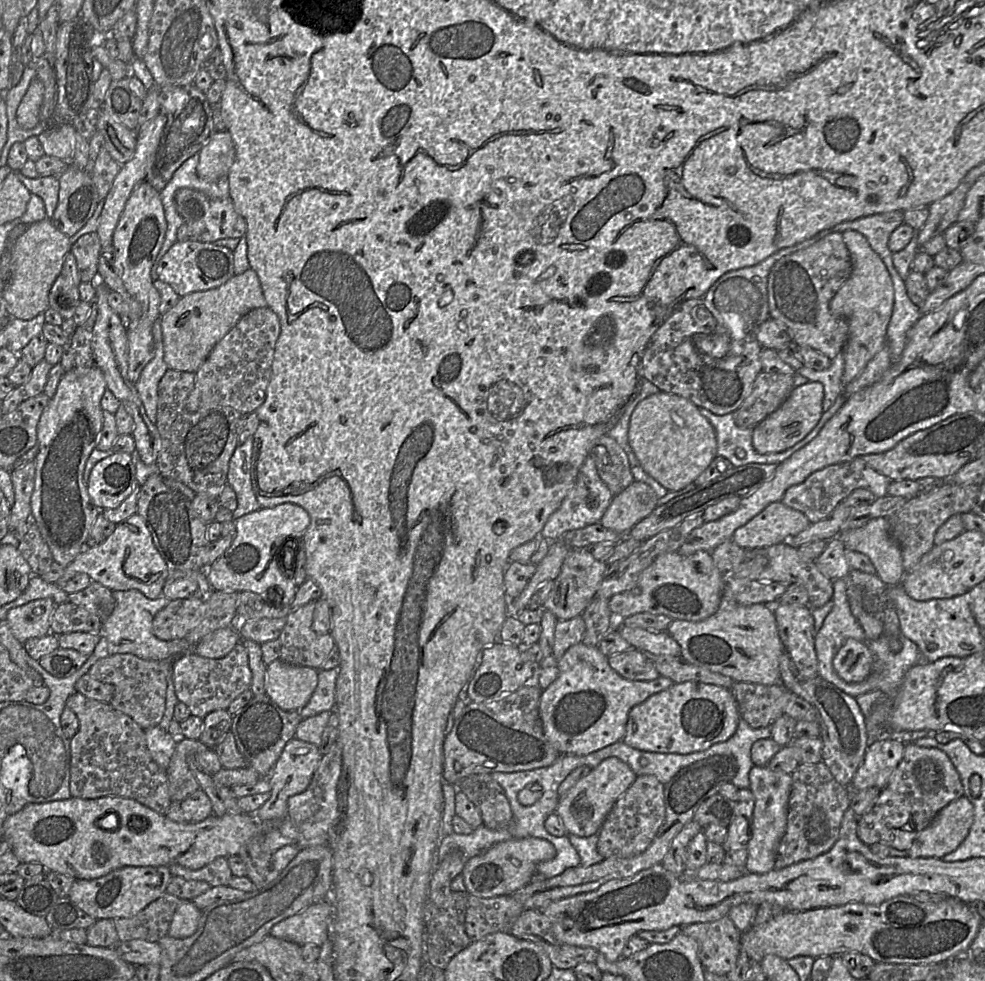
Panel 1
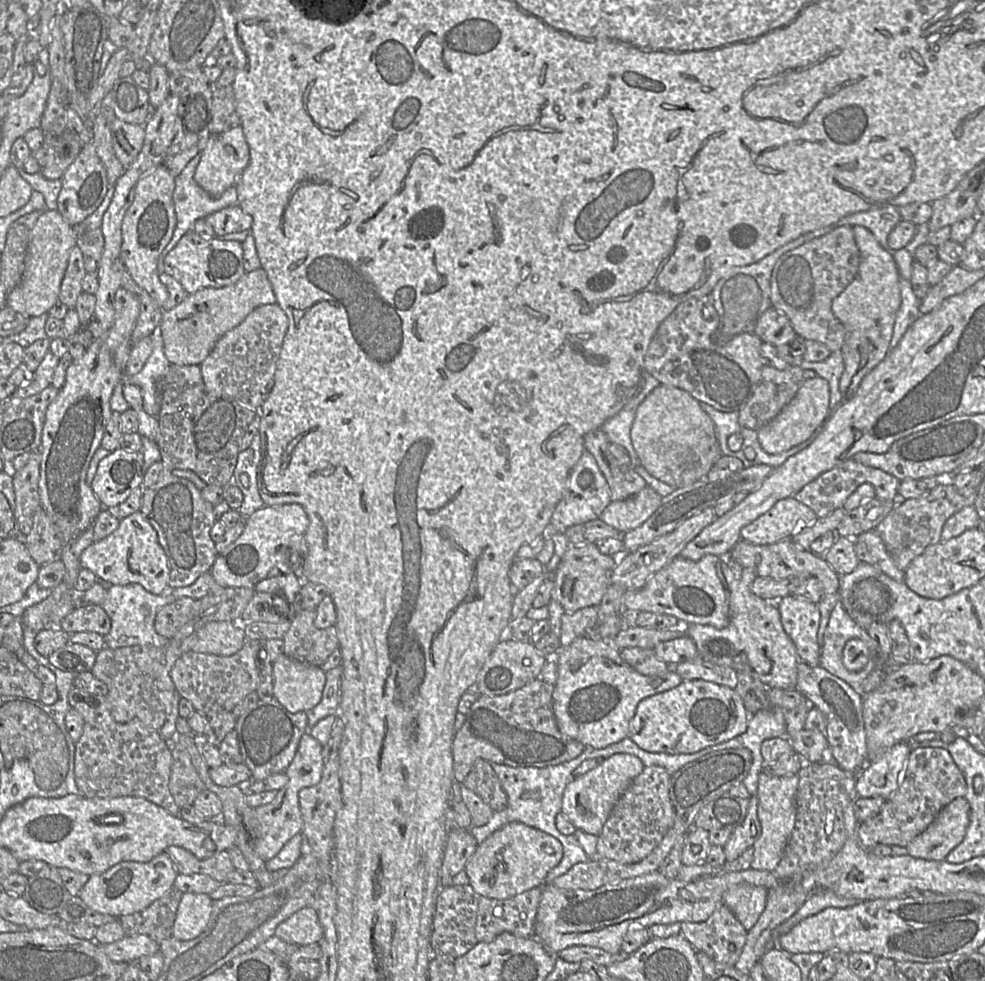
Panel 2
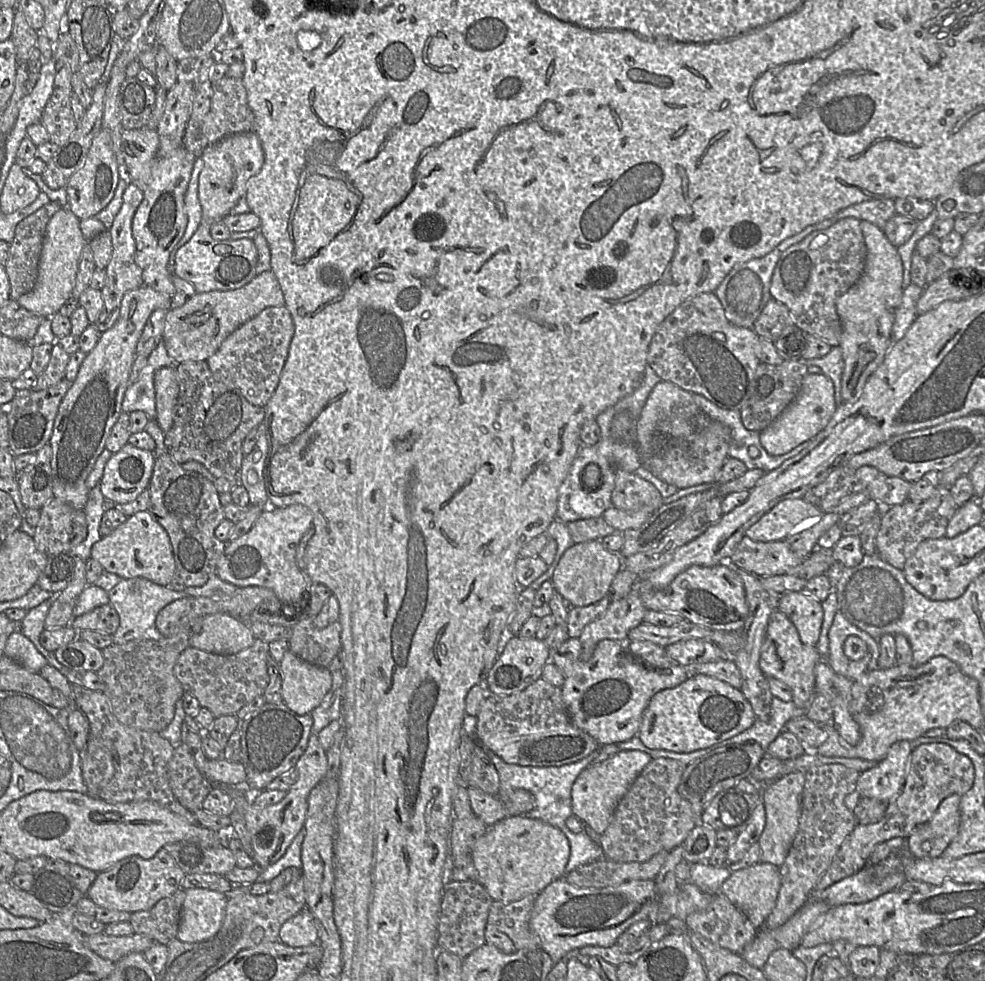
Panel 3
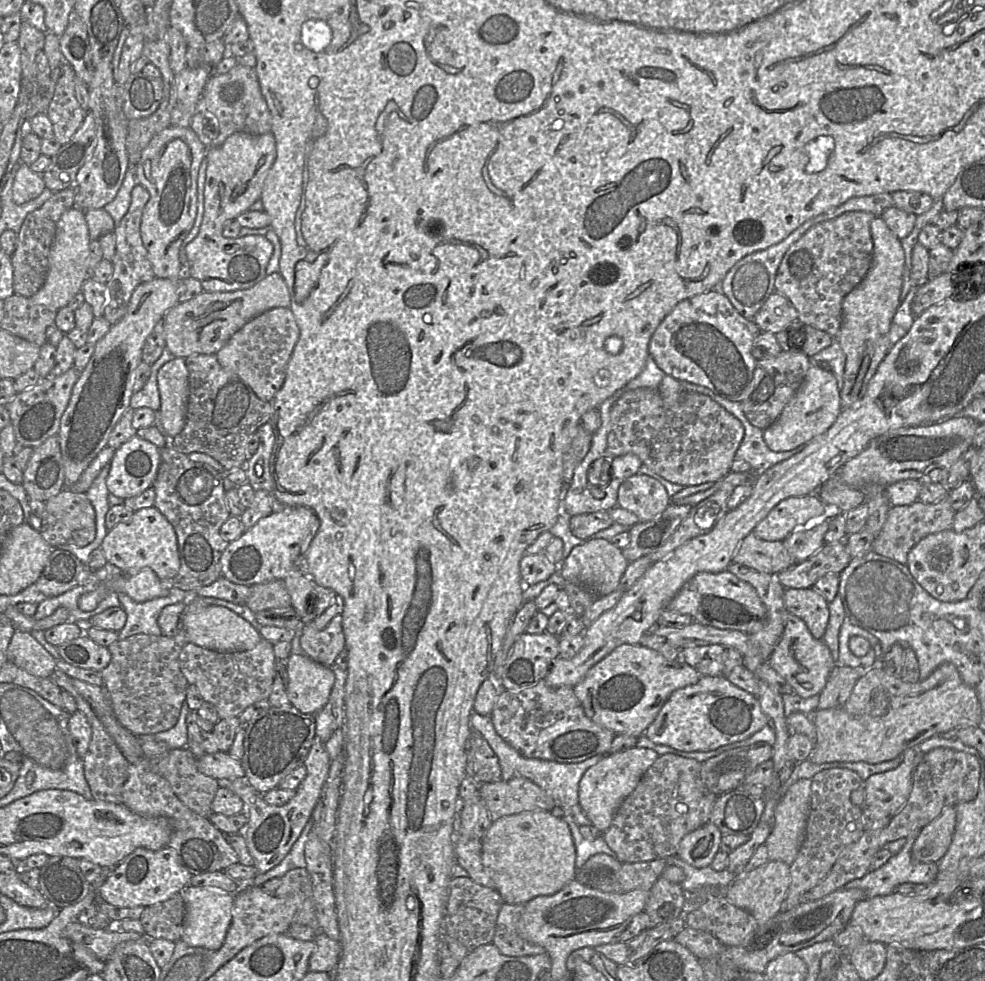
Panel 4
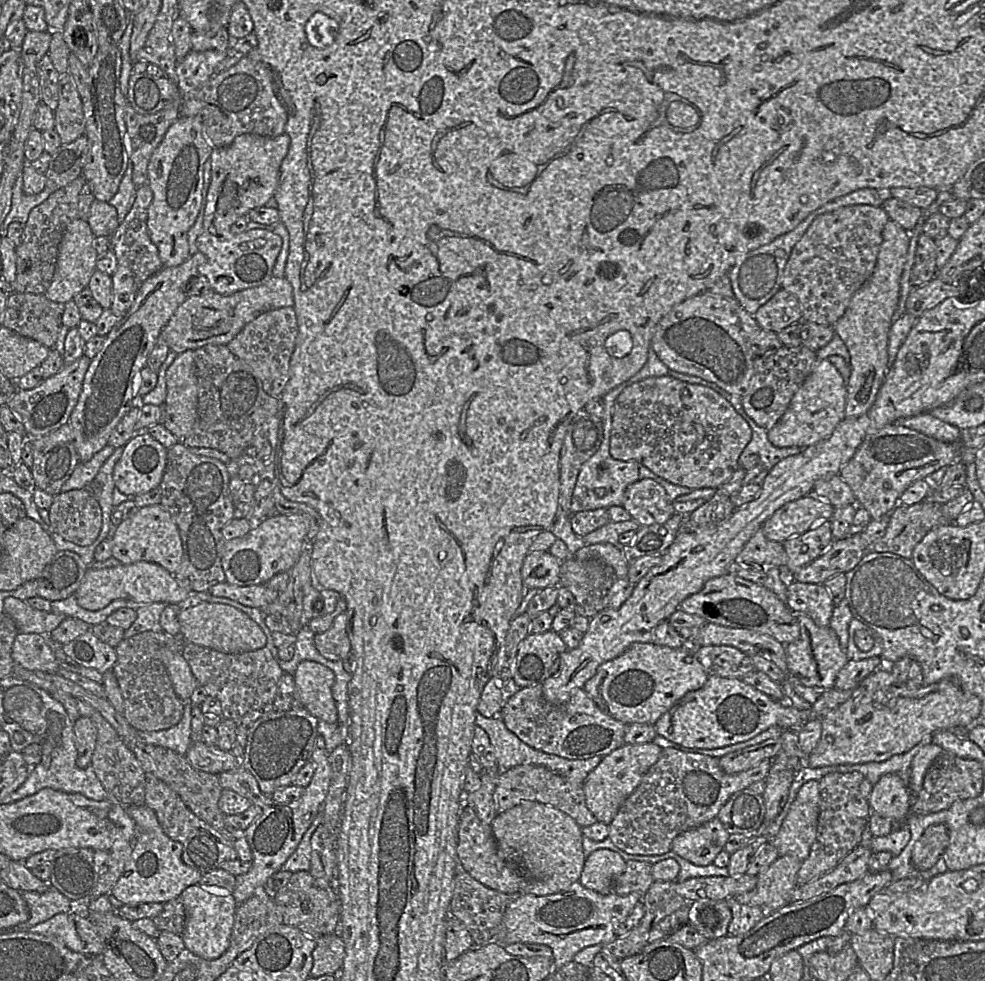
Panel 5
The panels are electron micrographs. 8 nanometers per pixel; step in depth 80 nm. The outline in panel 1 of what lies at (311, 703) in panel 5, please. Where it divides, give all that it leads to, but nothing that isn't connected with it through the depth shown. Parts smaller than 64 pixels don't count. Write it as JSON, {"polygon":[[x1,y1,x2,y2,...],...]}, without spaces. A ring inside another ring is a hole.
{"polygon":[[276,659,266,668,265,694,285,711,299,711,318,683,318,670,294,666]]}

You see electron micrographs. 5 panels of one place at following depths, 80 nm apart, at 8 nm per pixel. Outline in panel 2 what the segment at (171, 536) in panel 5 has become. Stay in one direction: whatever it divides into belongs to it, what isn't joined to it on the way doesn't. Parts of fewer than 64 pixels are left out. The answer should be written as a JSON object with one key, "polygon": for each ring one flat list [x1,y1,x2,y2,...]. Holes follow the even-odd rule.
{"polygon":[[139,511,121,519,114,532,88,546,79,556,79,562,81,568,94,572,98,580,112,585,138,583,155,595,161,595,169,589,167,557,158,542,155,529]]}

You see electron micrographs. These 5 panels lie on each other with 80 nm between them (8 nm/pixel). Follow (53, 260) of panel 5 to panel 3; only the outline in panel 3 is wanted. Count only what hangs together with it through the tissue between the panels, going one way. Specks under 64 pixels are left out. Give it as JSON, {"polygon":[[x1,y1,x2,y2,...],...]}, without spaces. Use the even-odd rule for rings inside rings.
{"polygon":[[50,201,17,224,10,243,9,256,4,264,10,283,10,299,16,300,33,289,38,276,38,265,47,224,61,208,59,203]]}

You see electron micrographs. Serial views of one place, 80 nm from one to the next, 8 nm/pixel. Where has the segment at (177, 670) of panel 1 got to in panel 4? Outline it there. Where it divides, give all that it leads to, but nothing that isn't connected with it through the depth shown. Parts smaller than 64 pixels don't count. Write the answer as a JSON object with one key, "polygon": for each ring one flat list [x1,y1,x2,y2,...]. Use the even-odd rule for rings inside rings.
{"polygon":[[261,641,251,650,219,652,187,642,179,655,179,667,189,685,195,685,203,700,213,704,220,719,239,717,250,705,267,700,276,675,277,658,271,642]]}

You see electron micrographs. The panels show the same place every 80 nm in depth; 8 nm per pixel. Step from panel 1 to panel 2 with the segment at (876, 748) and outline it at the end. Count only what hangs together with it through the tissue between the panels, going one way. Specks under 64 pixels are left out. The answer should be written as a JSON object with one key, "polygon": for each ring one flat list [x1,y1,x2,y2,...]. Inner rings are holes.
{"polygon":[[906,742,893,745,877,760,868,762,856,774,856,790,860,797,881,796,885,800,898,789,911,747]]}

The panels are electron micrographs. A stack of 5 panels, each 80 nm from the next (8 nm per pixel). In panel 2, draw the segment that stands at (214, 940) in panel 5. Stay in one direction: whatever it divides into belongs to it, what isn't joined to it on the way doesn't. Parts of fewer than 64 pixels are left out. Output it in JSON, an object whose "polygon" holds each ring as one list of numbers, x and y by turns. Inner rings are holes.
{"polygon":[[184,893,177,909,172,937,181,941,198,937,208,924,212,905,209,894]]}

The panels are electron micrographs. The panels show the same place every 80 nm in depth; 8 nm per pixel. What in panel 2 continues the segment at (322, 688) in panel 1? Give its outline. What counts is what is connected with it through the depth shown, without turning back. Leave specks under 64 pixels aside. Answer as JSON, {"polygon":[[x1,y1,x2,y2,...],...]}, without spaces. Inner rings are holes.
{"polygon":[[335,667,326,673,326,682,320,702,312,709,306,711,308,730,321,719,338,715,340,708,340,682,342,677,342,667]]}

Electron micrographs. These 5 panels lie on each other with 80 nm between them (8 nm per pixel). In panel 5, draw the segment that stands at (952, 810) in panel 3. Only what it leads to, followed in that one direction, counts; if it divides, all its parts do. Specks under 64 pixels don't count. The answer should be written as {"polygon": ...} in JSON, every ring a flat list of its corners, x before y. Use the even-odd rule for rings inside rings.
{"polygon":[[945,825,929,826,914,844,911,862,914,868,925,871,933,867,949,844,949,834]]}

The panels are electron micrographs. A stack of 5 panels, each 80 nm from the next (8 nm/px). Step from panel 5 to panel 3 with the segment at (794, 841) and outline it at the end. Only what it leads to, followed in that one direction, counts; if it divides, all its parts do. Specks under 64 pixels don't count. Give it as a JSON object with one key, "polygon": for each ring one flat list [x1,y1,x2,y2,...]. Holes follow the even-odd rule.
{"polygon":[[792,772,764,785,761,799,765,808,766,823,758,840,761,848,760,862,780,867,785,861,799,827,804,783,804,773]]}

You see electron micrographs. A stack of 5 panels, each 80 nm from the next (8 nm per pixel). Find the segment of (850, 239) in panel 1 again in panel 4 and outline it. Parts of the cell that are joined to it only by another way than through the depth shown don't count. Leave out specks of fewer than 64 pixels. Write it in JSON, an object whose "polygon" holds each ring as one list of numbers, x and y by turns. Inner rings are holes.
{"polygon":[[881,217,870,225,873,240,871,266,859,285,842,302,842,324,835,340,845,354,843,387,840,391,843,408,849,408,865,395,869,381,890,349,890,326,900,305,905,255,901,240]]}

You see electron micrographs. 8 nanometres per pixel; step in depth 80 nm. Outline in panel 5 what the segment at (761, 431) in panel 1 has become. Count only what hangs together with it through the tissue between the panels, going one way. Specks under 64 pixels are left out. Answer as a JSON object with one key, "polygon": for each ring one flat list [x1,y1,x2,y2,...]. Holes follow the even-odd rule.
{"polygon":[[828,359,818,360,812,371,792,397,779,421,767,432,776,447,807,448,828,438,846,417,846,384,839,371]]}

